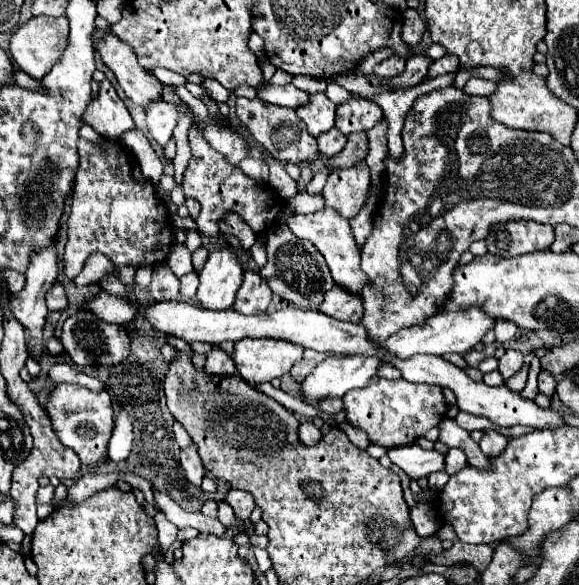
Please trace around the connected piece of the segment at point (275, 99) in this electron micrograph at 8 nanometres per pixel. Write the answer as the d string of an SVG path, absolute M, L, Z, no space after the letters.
M268 83L262 91L258 91L258 97L268 101L268 103L274 103L274 105L280 105L280 107L302 107L304 103L308 103L310 99L310 93L294 87L294 85L272 85Z

